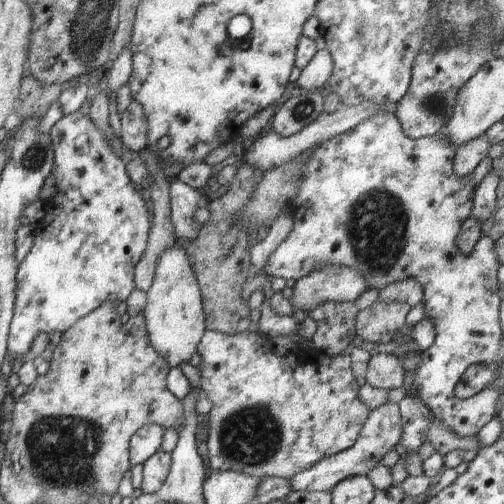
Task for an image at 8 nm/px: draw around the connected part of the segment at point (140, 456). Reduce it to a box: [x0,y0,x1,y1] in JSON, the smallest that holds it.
[129,424,165,467]

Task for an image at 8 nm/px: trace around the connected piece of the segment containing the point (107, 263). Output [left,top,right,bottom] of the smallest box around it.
[7,111,152,361]

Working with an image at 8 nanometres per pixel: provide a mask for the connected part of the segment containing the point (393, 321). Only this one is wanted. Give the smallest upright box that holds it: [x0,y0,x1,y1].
[355,301,410,343]

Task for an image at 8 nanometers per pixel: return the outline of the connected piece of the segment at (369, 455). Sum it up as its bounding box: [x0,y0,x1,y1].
[289,401,402,492]

